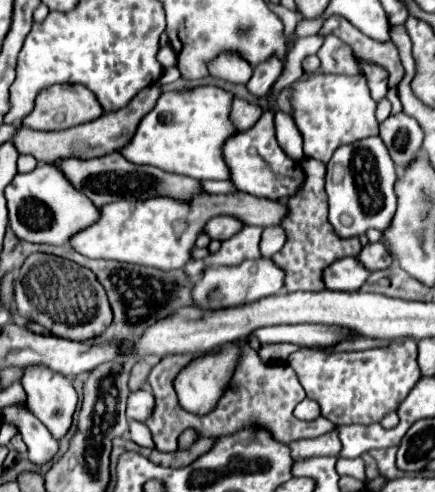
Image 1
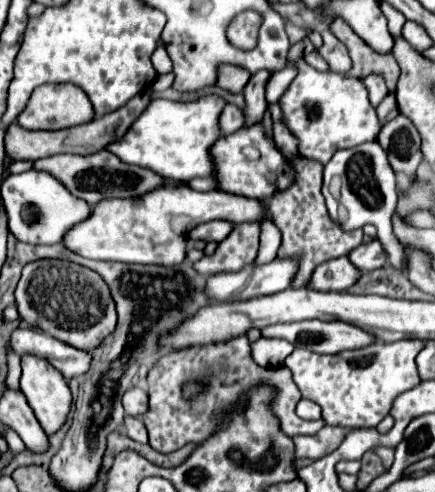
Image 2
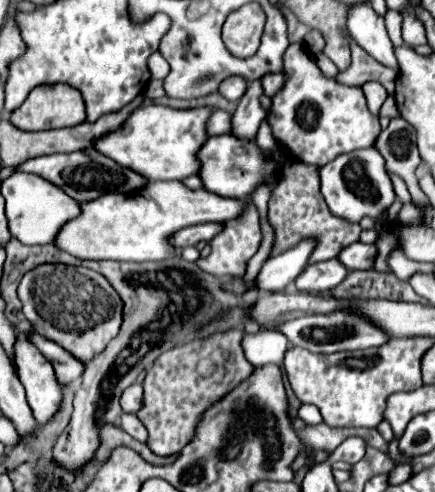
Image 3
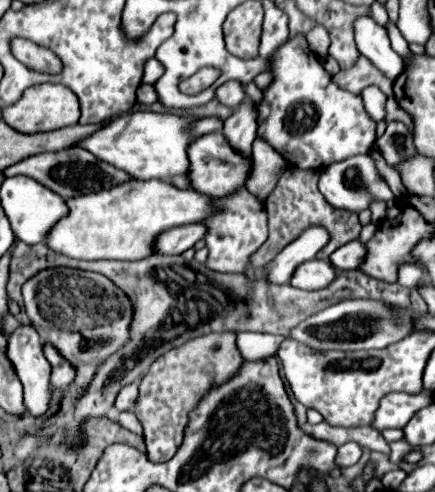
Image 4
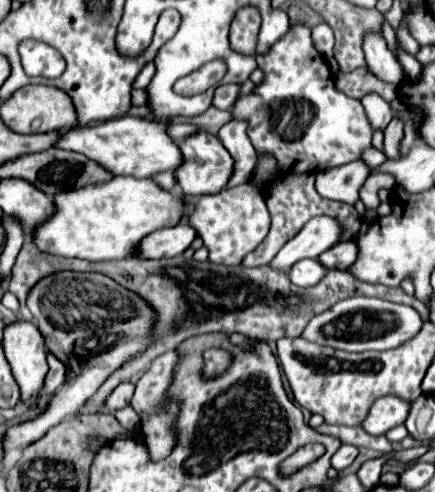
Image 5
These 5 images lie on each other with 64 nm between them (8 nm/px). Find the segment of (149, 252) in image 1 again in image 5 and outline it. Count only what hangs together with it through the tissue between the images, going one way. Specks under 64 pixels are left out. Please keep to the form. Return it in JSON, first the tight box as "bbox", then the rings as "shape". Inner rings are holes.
{"bbox":[32,176,186,262],"shape":[[[116,176],[108,180],[108,184],[88,184],[88,188],[60,192],[60,196],[54,196],[54,204],[56,204],[54,216],[50,216],[48,222],[36,228],[36,234],[32,234],[32,242],[40,248],[40,252],[48,252],[64,258],[82,258],[92,262],[130,258],[134,246],[144,236],[148,236],[158,228],[176,226],[186,210],[184,196],[174,196],[170,192],[164,192],[152,180],[136,180],[132,176]]]}

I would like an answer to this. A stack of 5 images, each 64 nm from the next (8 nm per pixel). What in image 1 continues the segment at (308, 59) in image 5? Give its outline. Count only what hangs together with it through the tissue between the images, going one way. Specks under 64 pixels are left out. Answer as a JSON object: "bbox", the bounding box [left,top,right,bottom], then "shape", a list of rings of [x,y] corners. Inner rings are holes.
{"bbox":[290,74,378,164],"shape":[[[314,74],[310,78],[302,78],[292,84],[290,106],[292,120],[304,138],[304,156],[320,160],[324,164],[328,164],[332,152],[338,146],[378,134],[378,120],[374,116],[376,102],[368,92],[368,84],[362,74]]]}

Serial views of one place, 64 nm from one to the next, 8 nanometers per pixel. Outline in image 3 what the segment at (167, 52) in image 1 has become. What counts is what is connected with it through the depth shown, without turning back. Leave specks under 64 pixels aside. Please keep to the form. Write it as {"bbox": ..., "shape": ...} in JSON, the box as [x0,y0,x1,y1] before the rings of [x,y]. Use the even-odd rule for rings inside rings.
{"bbox":[148,52,170,80],"shape":[[[154,52],[150,58],[148,58],[148,70],[150,70],[150,76],[152,80],[164,80],[170,72],[170,66],[168,62],[162,58],[160,52]]]}

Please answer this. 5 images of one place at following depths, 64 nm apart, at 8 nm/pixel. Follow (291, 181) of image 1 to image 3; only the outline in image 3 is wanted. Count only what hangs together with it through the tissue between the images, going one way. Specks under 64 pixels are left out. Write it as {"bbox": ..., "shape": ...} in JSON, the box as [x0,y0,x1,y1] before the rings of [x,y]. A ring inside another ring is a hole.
{"bbox":[196,134,280,200],"shape":[[[230,134],[210,136],[200,146],[200,152],[196,156],[200,156],[200,174],[198,176],[202,180],[204,190],[220,194],[224,198],[244,200],[262,182],[278,182],[278,178],[280,178],[276,164],[266,160],[254,142],[246,142],[246,140],[234,138]]]}

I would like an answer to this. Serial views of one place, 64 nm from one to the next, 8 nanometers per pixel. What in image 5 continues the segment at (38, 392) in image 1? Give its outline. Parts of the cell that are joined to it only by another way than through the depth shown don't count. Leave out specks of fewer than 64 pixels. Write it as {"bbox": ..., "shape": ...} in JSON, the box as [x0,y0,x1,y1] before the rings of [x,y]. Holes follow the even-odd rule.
{"bbox":[2,322,48,406],"shape":[[[14,322],[4,328],[2,348],[12,376],[20,386],[22,402],[32,406],[48,372],[46,346],[40,330],[32,322]]]}

